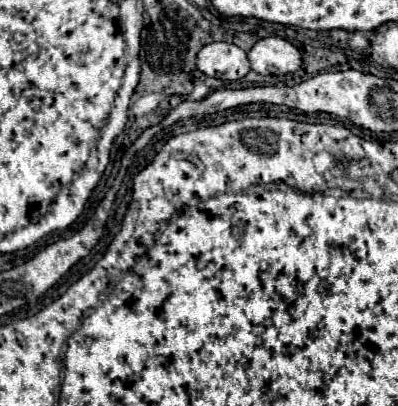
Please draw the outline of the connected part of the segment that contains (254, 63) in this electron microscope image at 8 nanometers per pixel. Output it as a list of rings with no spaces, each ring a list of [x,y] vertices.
[[[279,36],[259,40],[247,56],[251,68],[259,74],[287,74],[295,72],[301,66],[299,50]]]

